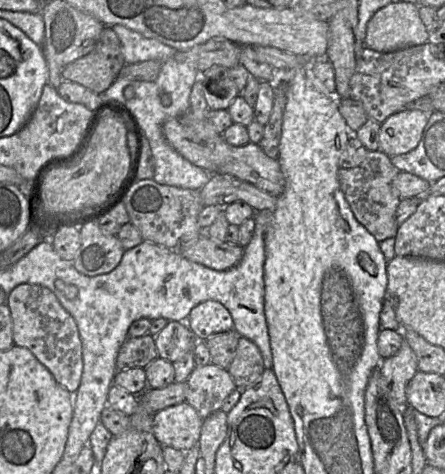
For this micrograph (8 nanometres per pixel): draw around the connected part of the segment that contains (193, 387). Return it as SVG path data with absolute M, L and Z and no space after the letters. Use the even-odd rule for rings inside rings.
M213 363L195 367L186 381L186 402L189 403L202 419L221 410L224 400L237 387L227 369Z

